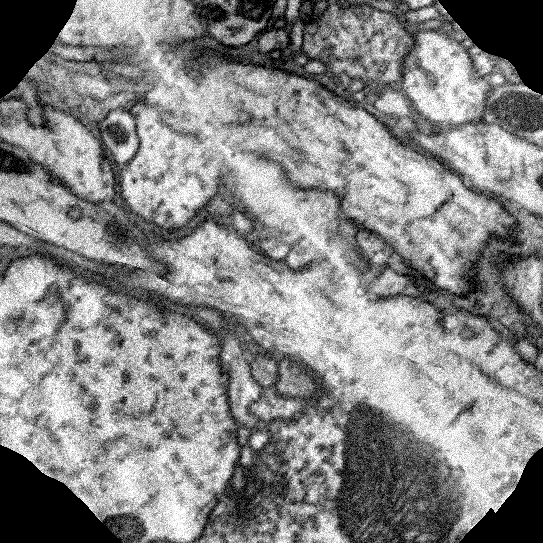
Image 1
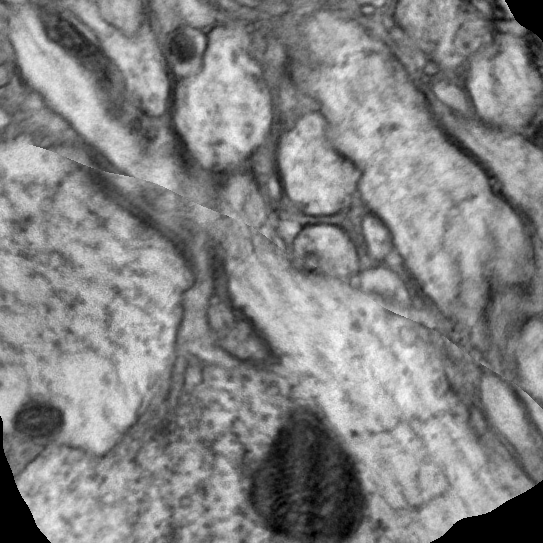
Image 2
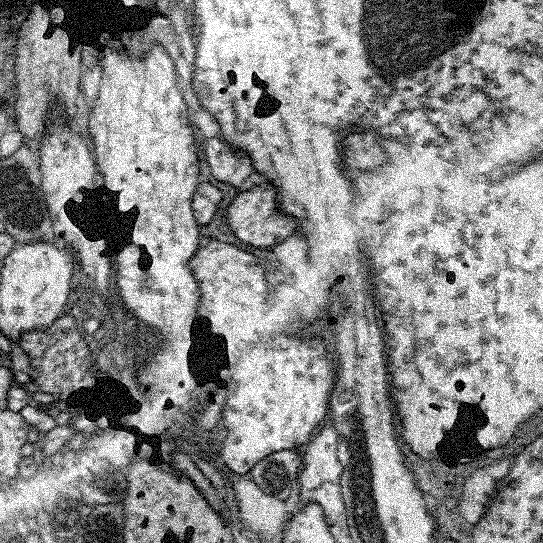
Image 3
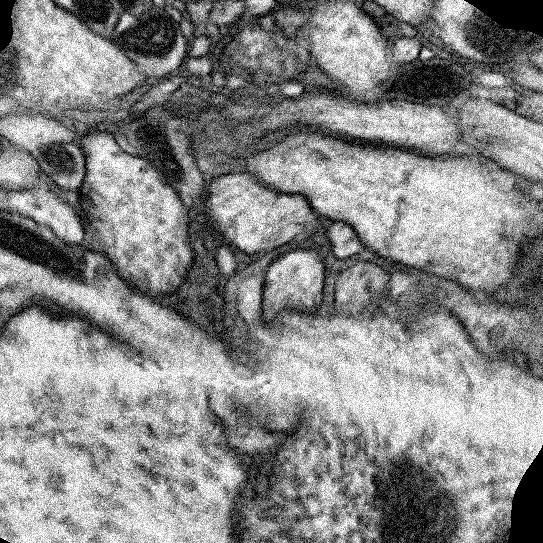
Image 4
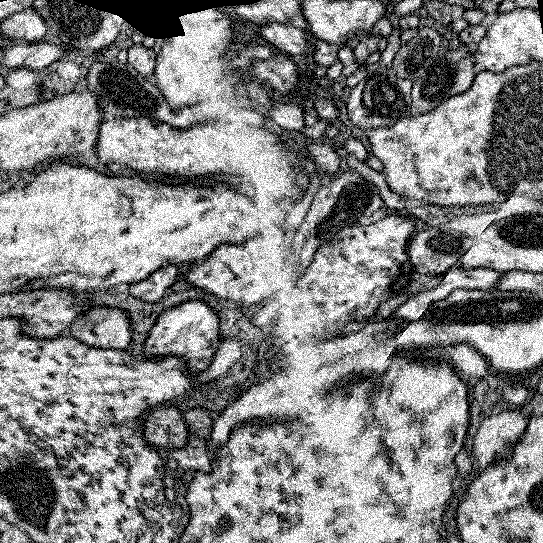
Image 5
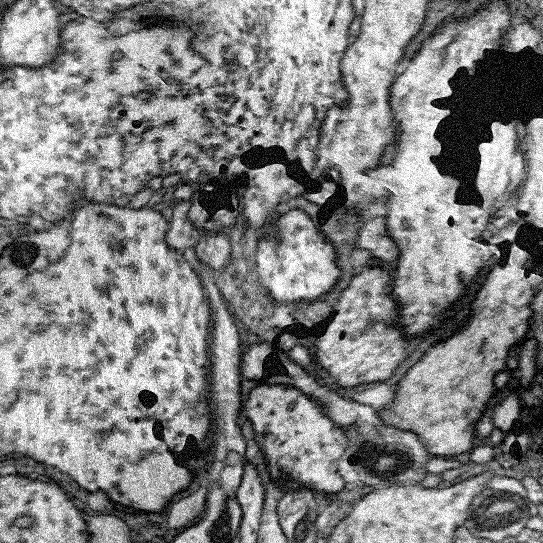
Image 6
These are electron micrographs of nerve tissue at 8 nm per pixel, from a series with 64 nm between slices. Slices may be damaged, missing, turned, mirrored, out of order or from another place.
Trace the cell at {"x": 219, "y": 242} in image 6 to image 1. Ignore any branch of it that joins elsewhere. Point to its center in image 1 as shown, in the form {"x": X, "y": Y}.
{"x": 263, "y": 369}

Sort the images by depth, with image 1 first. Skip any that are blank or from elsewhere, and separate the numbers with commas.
1, 2, 3, 4, 5, 6

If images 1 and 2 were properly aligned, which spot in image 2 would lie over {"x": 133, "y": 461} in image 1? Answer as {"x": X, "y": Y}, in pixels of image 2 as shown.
{"x": 79, "y": 360}

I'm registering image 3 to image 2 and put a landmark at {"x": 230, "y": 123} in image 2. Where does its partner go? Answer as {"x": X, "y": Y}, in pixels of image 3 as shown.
{"x": 278, "y": 385}

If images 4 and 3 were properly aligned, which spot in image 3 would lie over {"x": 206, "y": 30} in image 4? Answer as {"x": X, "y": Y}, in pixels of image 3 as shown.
{"x": 63, "y": 427}

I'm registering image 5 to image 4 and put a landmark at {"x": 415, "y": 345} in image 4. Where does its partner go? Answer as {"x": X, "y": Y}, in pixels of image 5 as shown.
{"x": 33, "y": 349}

